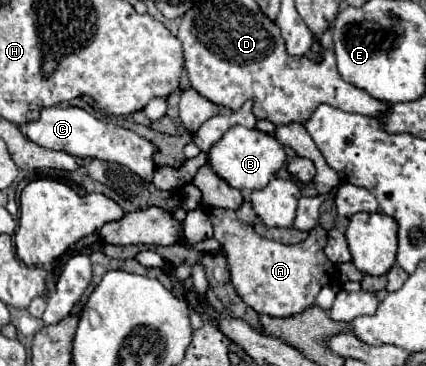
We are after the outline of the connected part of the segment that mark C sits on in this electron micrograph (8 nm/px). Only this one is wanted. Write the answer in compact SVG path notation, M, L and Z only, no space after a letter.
M59 106L43 108L39 112L37 120L21 124L19 130L31 142L35 142L43 148L63 150L63 152L77 156L77 158L97 158L97 160L105 160L105 162L117 162L117 164L127 166L131 172L139 174L143 180L153 178L155 146L151 142L147 142L145 138L141 138L139 134L135 134L131 130L103 122L81 108L73 108L73 106L69 106L69 108L59 108Z

